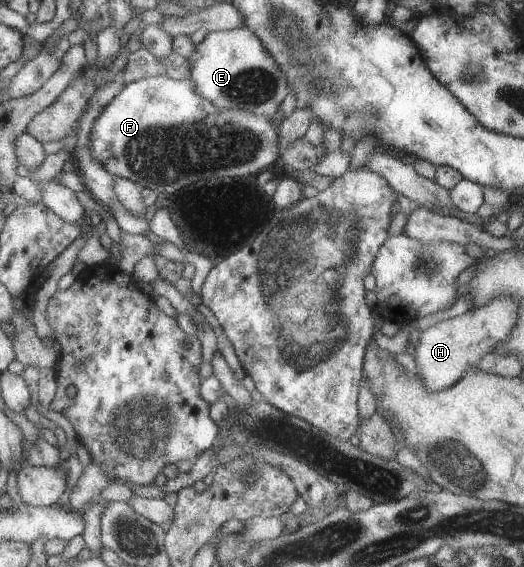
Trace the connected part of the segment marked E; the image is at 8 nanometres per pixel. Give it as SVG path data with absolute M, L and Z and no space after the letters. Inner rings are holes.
M244 26L207 33L185 59L194 92L219 108L219 112L236 108L269 118L289 93L281 68L278 68L258 37Z

